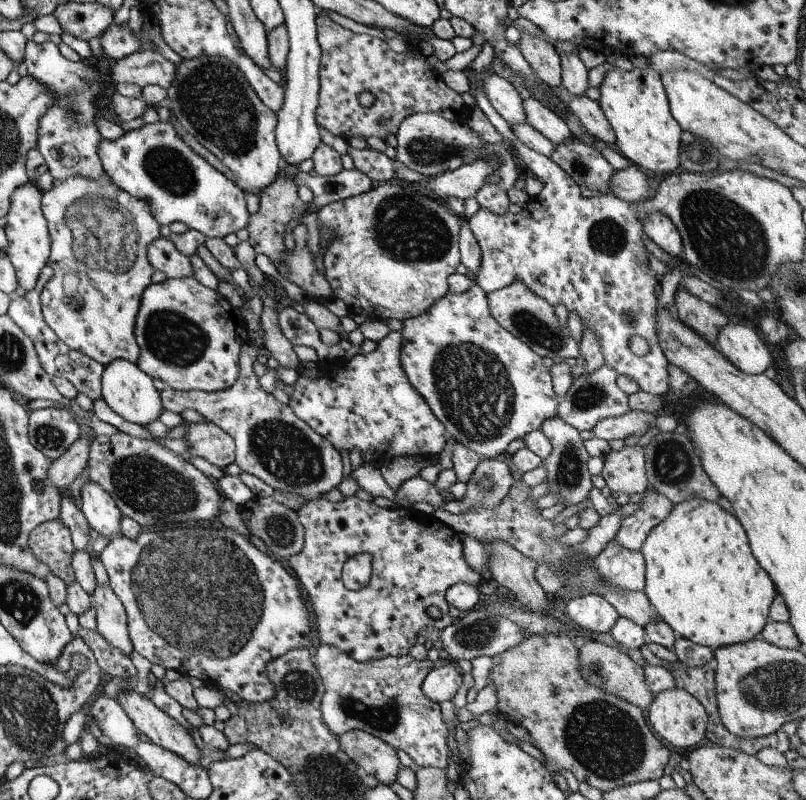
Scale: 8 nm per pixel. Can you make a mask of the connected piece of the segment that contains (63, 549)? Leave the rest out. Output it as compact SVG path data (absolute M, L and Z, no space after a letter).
M60 518L36 526L36 529L32 530L29 535L28 546L36 562L44 564L66 585L76 582L72 567L72 556L76 548L68 528Z

